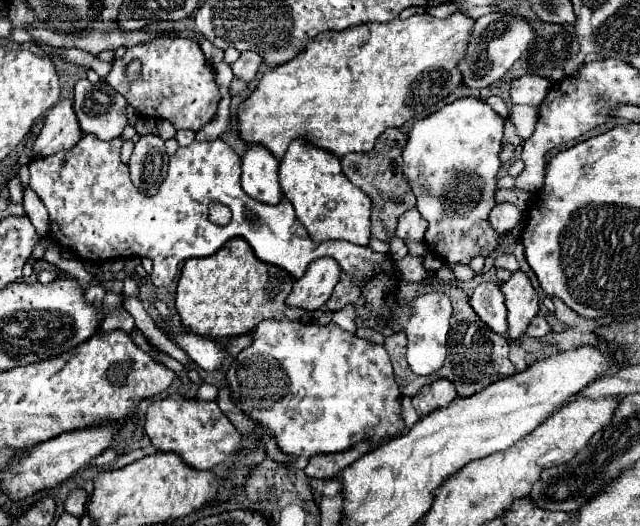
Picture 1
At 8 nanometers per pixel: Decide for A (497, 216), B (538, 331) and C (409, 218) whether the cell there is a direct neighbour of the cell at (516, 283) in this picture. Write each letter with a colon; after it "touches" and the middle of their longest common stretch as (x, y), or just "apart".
A: apart
B: touches (528, 324)
C: apart

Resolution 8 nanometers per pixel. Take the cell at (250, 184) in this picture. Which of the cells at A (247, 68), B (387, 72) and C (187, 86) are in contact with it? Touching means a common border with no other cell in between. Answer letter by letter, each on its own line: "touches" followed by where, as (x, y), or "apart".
A: apart
B: touches (267, 148)
C: apart

